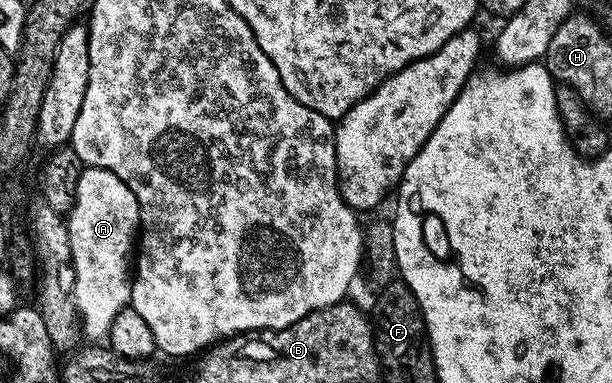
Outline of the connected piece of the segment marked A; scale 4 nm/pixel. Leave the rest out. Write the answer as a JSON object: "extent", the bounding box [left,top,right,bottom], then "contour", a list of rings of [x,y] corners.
{"extent":[64,166,140,339],"contour":[[[88,166],[81,171],[75,186],[74,207],[64,221],[70,241],[70,264],[74,268],[74,308],[78,311],[81,333],[105,339],[112,320],[130,306],[132,255],[140,230],[138,201],[120,176],[99,166]]]}

